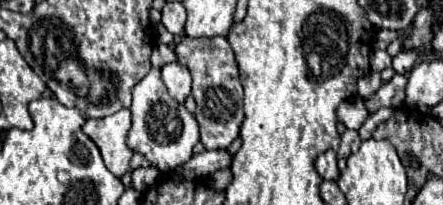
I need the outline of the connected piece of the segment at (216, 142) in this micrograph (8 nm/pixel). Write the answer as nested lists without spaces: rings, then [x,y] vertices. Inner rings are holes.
[[[185,36],[175,46],[177,62],[185,64],[193,76],[193,96],[197,102],[197,122],[201,128],[201,142],[207,150],[227,148],[237,136],[243,122],[243,88],[233,50],[227,38],[189,38]]]

